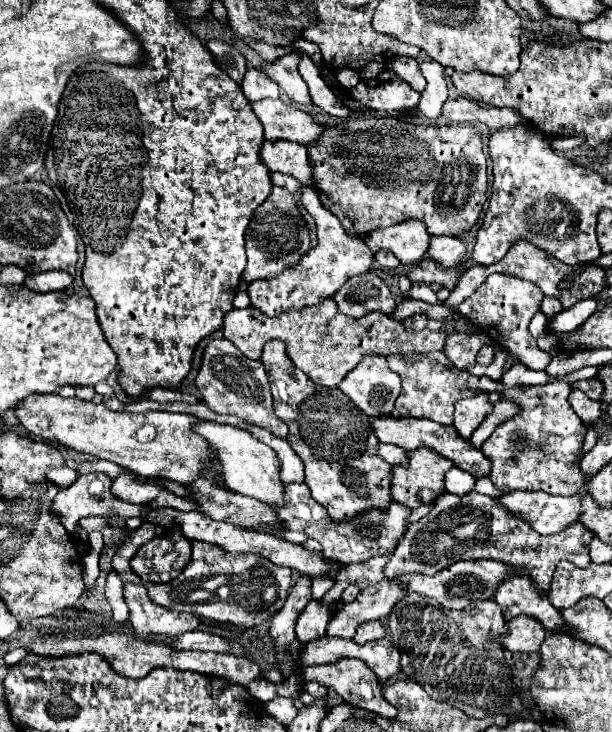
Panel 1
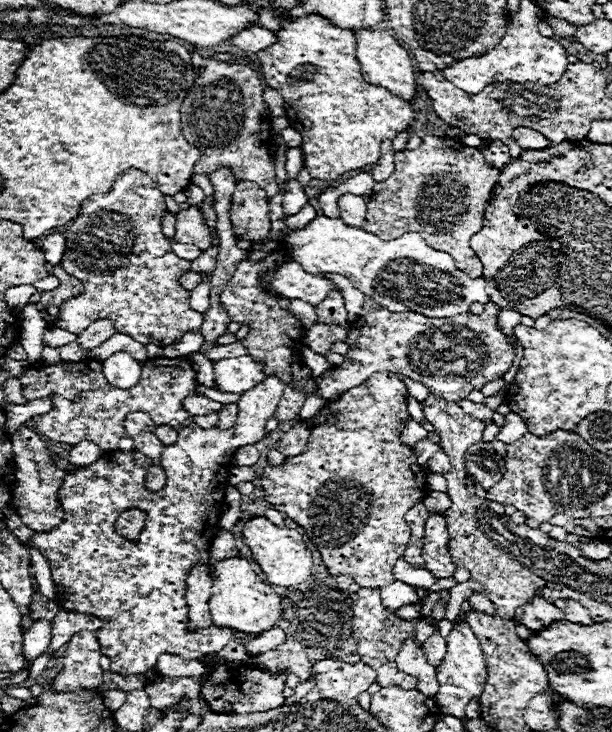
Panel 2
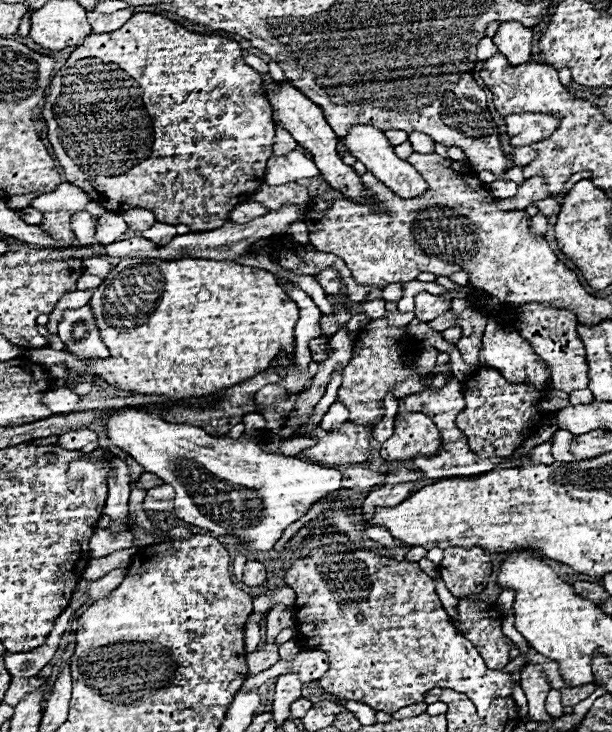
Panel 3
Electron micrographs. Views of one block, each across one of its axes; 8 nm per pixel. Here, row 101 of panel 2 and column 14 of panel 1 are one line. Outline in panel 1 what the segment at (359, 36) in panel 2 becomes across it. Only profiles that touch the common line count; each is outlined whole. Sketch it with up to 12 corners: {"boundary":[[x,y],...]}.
{"boundary":[[60,394],[14,412],[30,434],[190,484],[214,458],[190,414]]}

